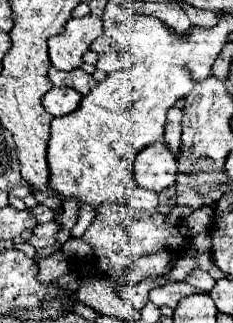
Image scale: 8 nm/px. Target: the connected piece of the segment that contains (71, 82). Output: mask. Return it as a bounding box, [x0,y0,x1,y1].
[50,67,98,95]

